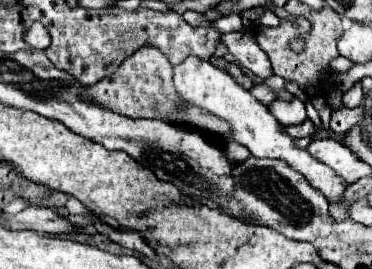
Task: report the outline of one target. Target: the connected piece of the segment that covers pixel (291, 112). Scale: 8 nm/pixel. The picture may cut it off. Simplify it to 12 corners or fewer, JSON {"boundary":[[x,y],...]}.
{"boundary":[[300,99],[272,101],[268,111],[282,123],[294,125],[306,119]]}

